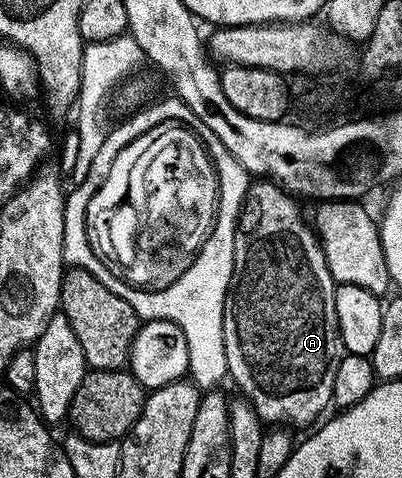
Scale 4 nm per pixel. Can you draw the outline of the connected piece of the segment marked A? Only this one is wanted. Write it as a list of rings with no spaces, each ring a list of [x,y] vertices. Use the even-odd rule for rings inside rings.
[[[274,182],[250,185],[236,226],[233,274],[223,307],[227,376],[235,379],[260,420],[271,426],[314,425],[332,403],[333,378],[337,378],[337,366],[345,354],[335,309],[337,285],[316,229],[302,220],[298,203],[292,193]]]

